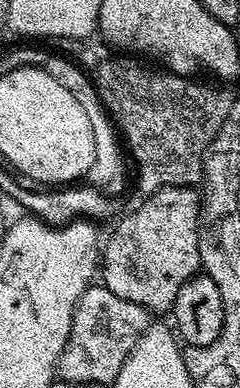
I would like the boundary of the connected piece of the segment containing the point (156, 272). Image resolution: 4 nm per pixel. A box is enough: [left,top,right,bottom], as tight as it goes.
[103,187,203,314]

